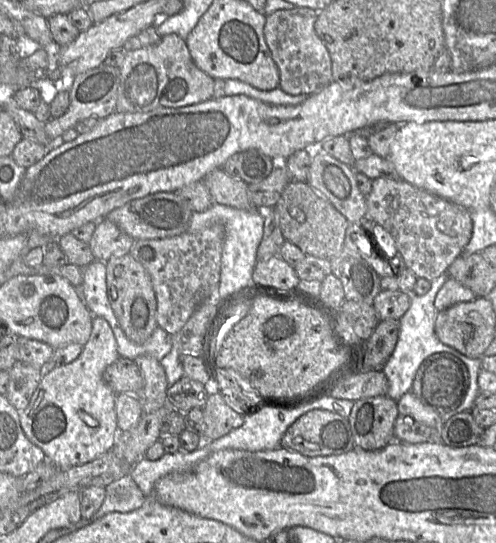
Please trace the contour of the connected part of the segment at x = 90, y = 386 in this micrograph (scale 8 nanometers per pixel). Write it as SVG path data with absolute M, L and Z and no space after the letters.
M94 316L90 338L78 358L69 364L43 373L28 406L18 411L26 437L43 450L46 459L55 463L60 469L84 465L111 450L118 434L115 408L117 394L104 381L104 372L119 357L117 342L109 323L102 317Z

